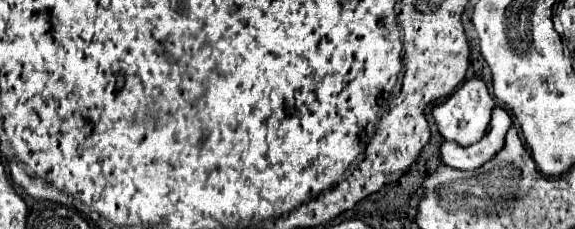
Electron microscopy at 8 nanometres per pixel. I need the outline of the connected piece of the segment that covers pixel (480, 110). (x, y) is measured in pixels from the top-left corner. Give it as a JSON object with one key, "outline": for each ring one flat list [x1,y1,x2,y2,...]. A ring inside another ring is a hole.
{"outline":[[469,79,445,103,433,109,433,117,439,125,439,133,447,141,457,141,459,145,471,145,475,141,481,141,481,137,487,133,493,107,495,107,495,101,489,95,487,85,481,79]]}

